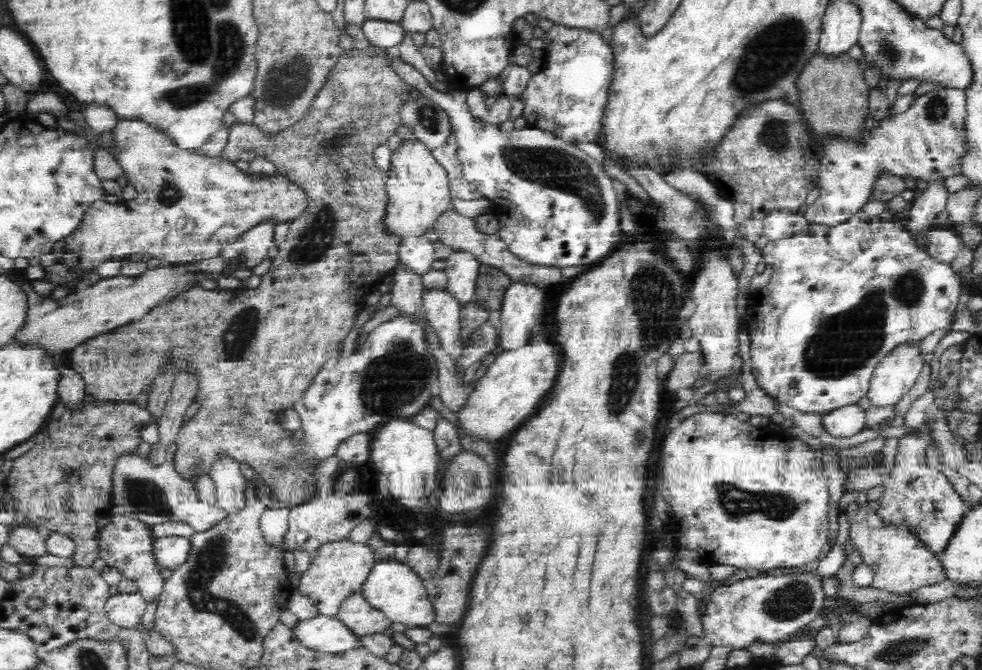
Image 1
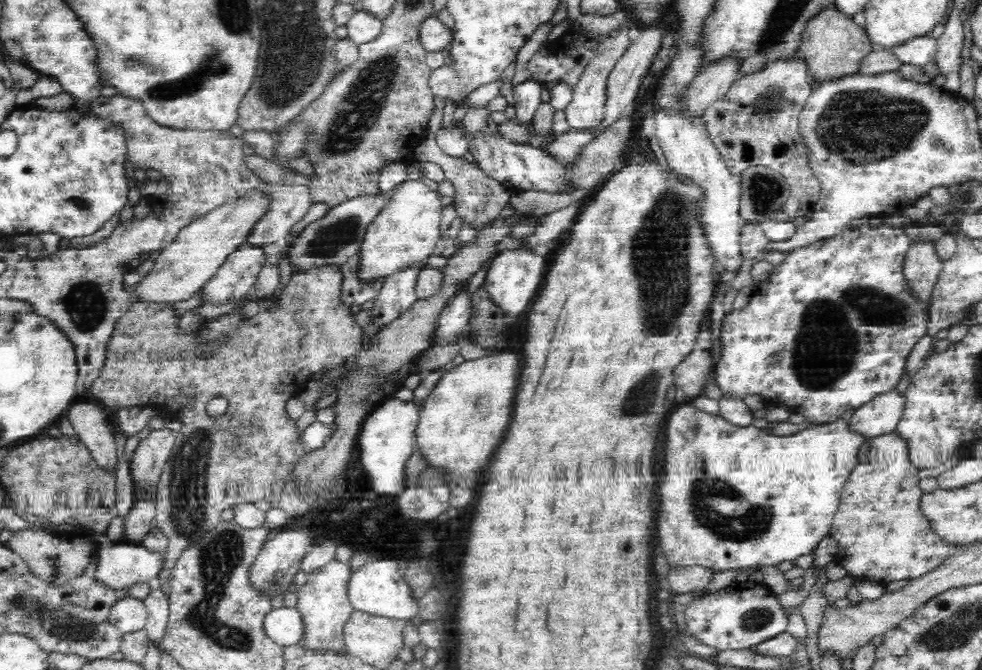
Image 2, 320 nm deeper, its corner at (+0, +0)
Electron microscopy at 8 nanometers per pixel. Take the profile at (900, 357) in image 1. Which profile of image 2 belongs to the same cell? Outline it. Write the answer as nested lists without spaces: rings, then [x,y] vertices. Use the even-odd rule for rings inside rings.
[[[896,389],[877,394],[854,411],[850,427],[866,438],[885,435],[895,430],[904,407],[904,394]]]

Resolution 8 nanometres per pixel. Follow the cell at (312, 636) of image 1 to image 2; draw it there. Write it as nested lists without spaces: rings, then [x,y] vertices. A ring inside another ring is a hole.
[[[286,606],[273,609],[264,618],[266,634],[281,647],[294,646],[304,638],[304,621],[302,613],[297,608]]]

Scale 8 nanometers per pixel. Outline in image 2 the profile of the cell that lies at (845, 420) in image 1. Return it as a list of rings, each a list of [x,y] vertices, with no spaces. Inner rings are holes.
[[[684,402],[678,406],[673,414],[668,418],[668,428],[666,428],[666,448],[664,448],[664,480],[658,484],[658,494],[660,496],[660,510],[658,510],[658,551],[664,554],[670,567],[700,565],[710,569],[713,573],[729,571],[732,569],[742,570],[742,568],[756,568],[761,566],[774,566],[781,562],[796,560],[798,556],[812,554],[818,542],[828,535],[832,526],[834,515],[838,510],[840,495],[844,489],[850,472],[858,464],[858,452],[860,447],[868,438],[862,433],[850,427],[850,421],[838,417],[835,421],[824,424],[814,424],[808,426],[800,432],[789,436],[772,435],[765,428],[756,428],[750,425],[746,427],[732,426],[720,413],[717,415],[704,412],[694,405]]]

